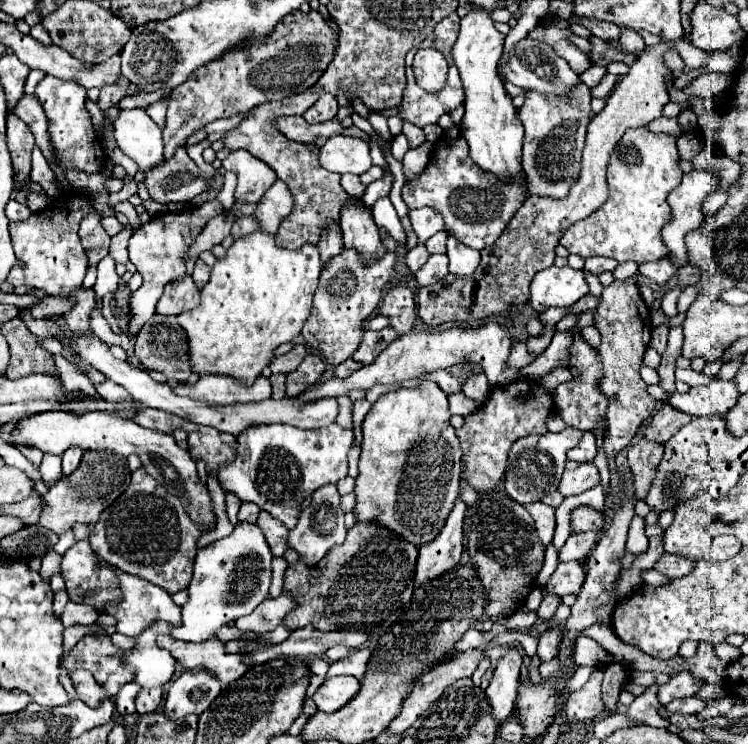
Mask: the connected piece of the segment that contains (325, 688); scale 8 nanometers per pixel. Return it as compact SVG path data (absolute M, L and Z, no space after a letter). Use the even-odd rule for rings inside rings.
M337 675L337 677L329 677L315 693L313 693L313 701L317 711L323 713L335 713L339 711L339 707L345 707L361 689L361 683L351 677L351 675Z

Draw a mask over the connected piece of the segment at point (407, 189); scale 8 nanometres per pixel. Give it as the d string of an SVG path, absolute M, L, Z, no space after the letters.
M443 137L435 143L431 153L431 161L417 181L405 183L403 201L409 209L417 207L433 207L445 219L445 229L449 235L457 237L461 243L473 249L485 249L493 245L499 235L509 225L511 217L529 197L527 181L523 183L499 183L499 179L491 179L487 171L479 171L469 157L469 145L461 137Z

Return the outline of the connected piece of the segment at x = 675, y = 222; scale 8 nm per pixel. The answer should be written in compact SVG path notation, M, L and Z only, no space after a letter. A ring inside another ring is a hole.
M693 169L691 173L683 175L683 181L677 189L673 189L667 197L671 209L673 209L673 219L663 227L663 241L669 247L669 255L677 261L679 267L687 265L687 247L685 247L685 235L697 227L701 227L701 223L705 221L703 213L701 213L701 203L707 199L707 195L711 195L717 185L721 183L719 175L711 169Z

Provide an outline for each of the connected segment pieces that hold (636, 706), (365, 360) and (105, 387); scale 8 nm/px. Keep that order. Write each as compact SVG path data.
M651 685L645 689L643 695L635 697L635 701L627 709L627 715L631 719L651 725L651 727L665 727L669 721L657 713L657 707L661 705L657 699L657 689L659 689L659 685Z
M385 327L385 329L381 329L381 331L367 331L367 333L363 335L363 341L361 341L359 349L353 353L353 359L359 361L359 363L363 363L363 365L369 365L369 363L373 363L373 361L377 359L377 355L379 355L381 351L385 351L385 347L387 347L391 341L395 341L397 337L399 337L399 335L395 333L393 327Z
M109 379L104 381L103 385L99 385L99 387L97 387L97 391L99 391L99 393L101 393L101 397L107 401L127 401L128 403L133 401L133 399L131 399L131 395L122 386Z

